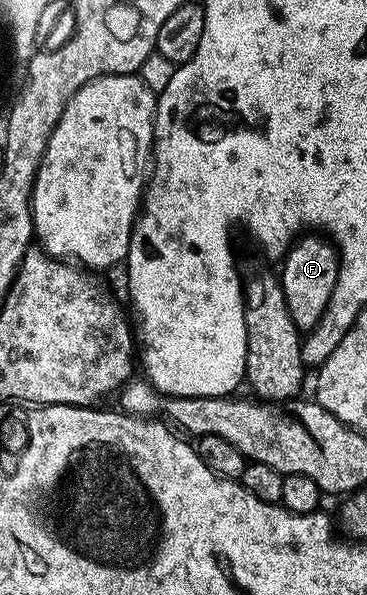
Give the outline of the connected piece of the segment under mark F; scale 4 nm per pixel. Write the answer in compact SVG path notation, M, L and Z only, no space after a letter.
M317 233L302 234L285 252L279 278L283 285L283 297L287 297L287 309L291 309L291 321L295 321L298 331L312 331L323 313L328 311L329 302L335 293L340 264L337 248L328 238Z

